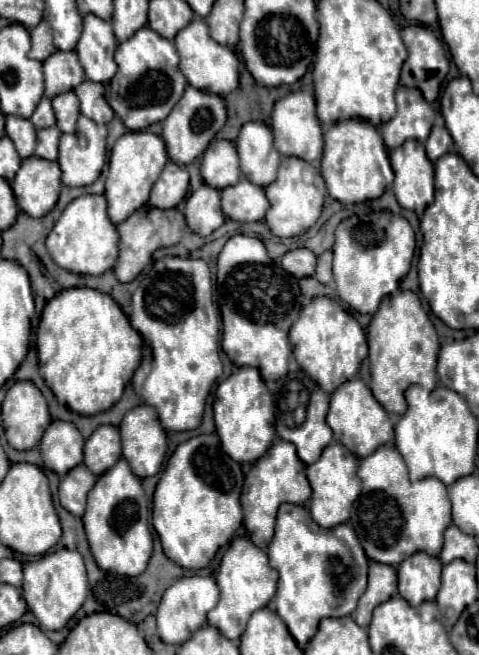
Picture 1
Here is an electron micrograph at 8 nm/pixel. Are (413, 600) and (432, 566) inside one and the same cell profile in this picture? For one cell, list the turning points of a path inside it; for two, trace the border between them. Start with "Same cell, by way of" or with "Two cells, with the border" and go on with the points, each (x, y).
Same cell, by way of (417, 585), (428, 580)

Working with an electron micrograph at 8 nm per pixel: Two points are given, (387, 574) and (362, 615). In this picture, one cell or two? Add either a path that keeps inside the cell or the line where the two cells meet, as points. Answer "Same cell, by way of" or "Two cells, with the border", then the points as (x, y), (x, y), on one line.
Same cell, by way of (371, 596)

